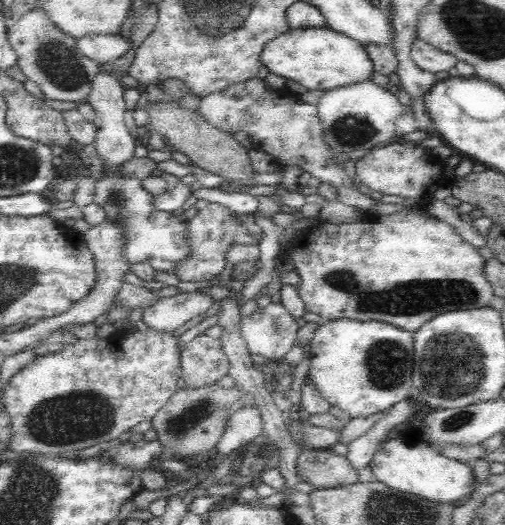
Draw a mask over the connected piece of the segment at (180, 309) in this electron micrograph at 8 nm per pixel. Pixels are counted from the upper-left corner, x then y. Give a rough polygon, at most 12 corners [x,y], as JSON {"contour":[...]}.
{"contour":[[204,291],[163,298],[147,308],[149,330],[173,332],[209,310]]}

